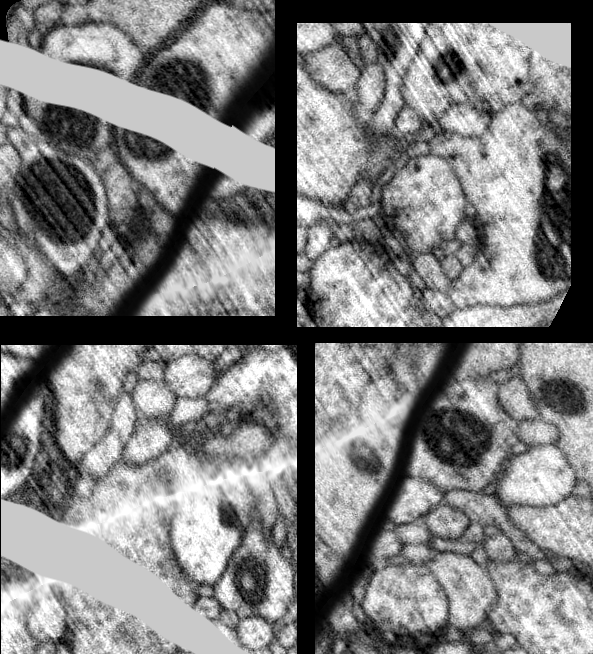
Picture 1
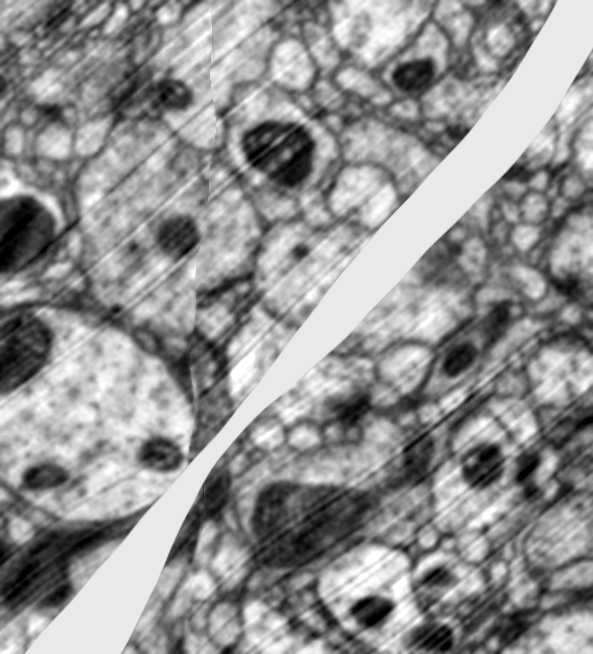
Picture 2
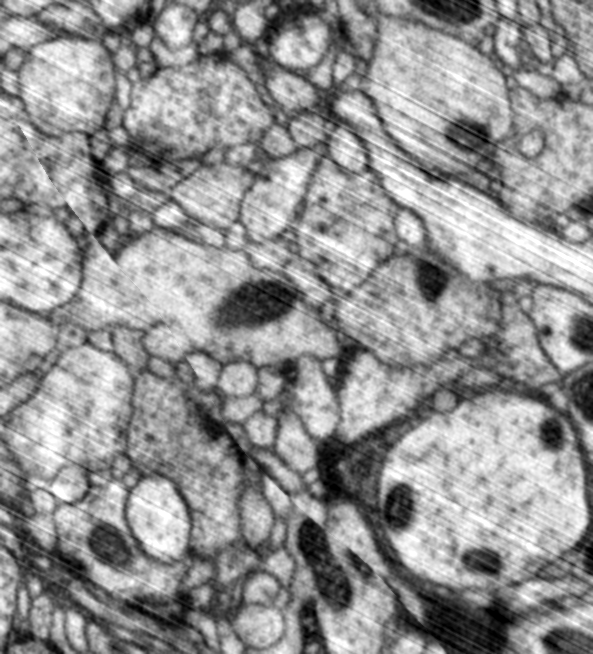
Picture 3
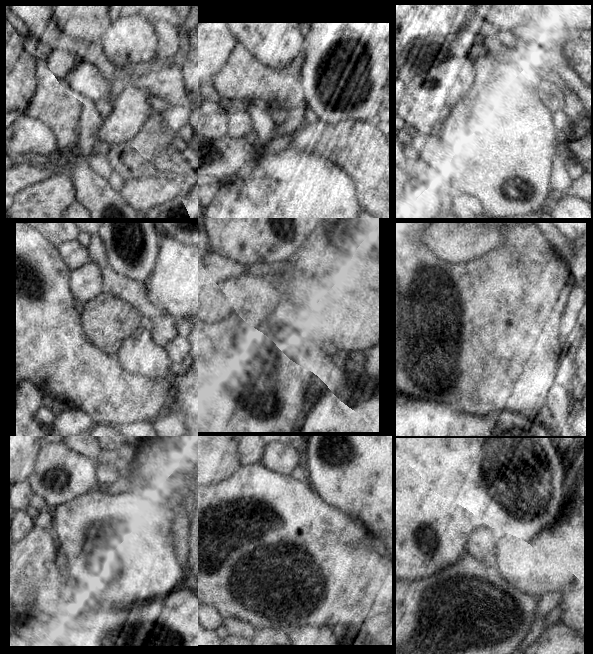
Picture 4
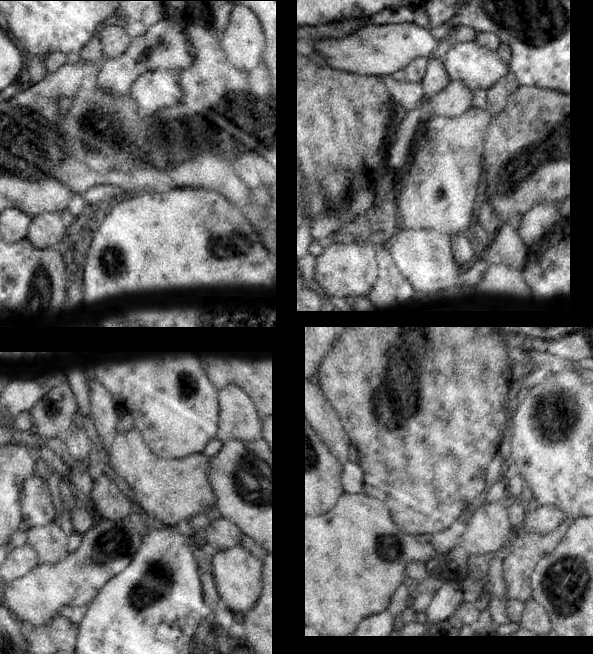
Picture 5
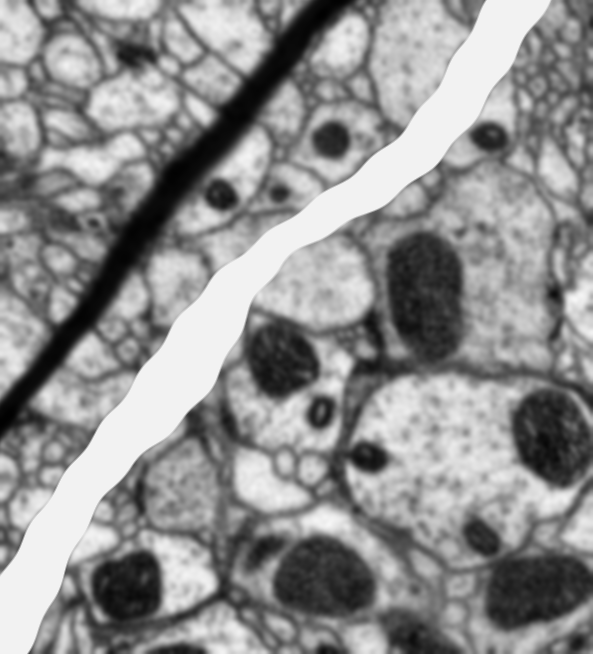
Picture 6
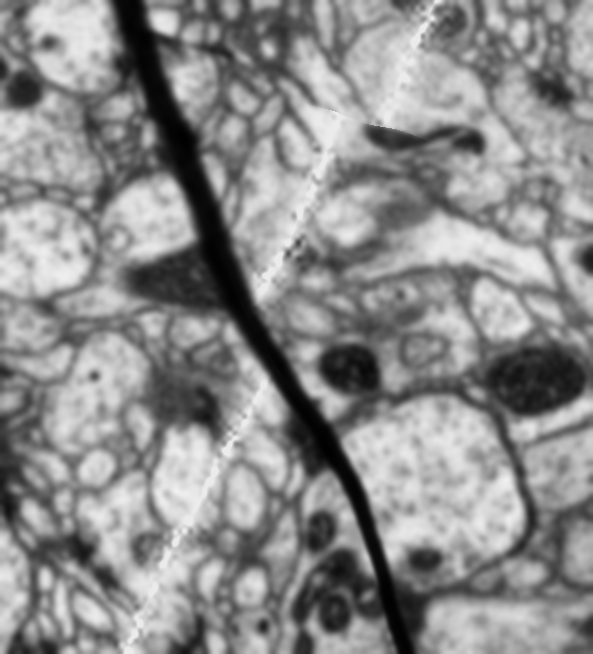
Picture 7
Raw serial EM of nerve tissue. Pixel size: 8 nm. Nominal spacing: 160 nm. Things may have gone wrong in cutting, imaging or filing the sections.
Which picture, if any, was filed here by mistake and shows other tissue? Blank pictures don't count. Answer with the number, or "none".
none

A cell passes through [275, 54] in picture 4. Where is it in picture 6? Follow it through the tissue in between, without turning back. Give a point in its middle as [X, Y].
[222, 15]

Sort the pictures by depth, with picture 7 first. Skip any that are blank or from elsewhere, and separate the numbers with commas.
7, 3, 1, 2, 5, 6, 4

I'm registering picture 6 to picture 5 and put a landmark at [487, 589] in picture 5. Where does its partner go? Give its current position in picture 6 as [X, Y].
[590, 146]

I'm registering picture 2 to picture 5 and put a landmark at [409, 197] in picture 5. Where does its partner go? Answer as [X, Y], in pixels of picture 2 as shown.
[505, 448]

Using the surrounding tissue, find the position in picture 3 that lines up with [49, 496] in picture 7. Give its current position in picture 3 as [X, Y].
[29, 511]

